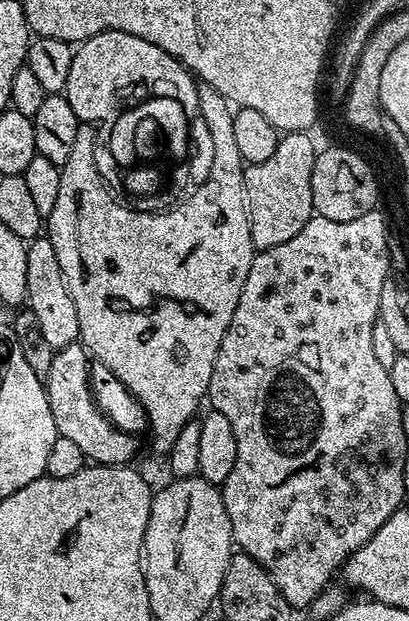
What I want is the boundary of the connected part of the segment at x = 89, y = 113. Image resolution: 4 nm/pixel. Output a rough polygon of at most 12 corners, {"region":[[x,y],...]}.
{"region":[[109,29],[75,46],[63,96],[95,127],[96,157],[132,85],[169,81],[187,113],[199,86],[154,43]]}

